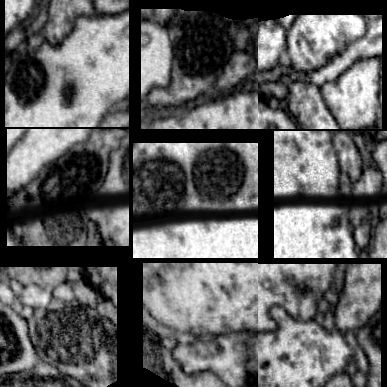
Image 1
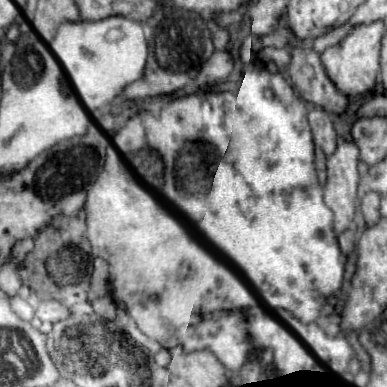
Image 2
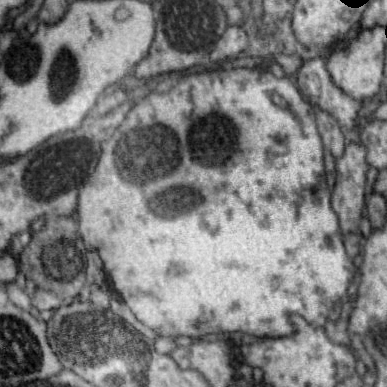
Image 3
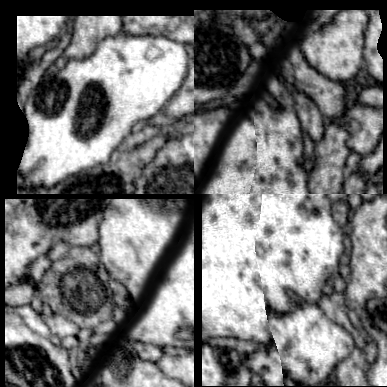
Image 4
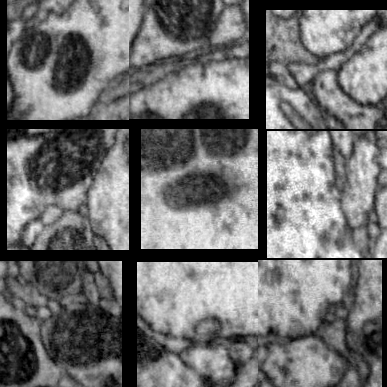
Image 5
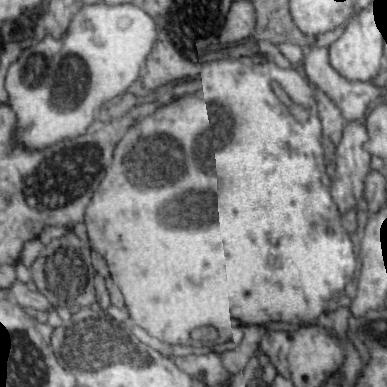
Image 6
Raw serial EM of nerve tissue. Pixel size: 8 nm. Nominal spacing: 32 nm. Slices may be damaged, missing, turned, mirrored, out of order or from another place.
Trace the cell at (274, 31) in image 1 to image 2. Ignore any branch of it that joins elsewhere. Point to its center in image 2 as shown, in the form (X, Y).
(264, 18)

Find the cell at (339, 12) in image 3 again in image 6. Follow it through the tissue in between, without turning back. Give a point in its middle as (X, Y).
(321, 1)

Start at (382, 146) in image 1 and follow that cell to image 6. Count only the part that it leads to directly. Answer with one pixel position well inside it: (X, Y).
(385, 126)

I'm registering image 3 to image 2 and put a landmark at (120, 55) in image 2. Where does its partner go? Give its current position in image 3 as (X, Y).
(129, 34)

